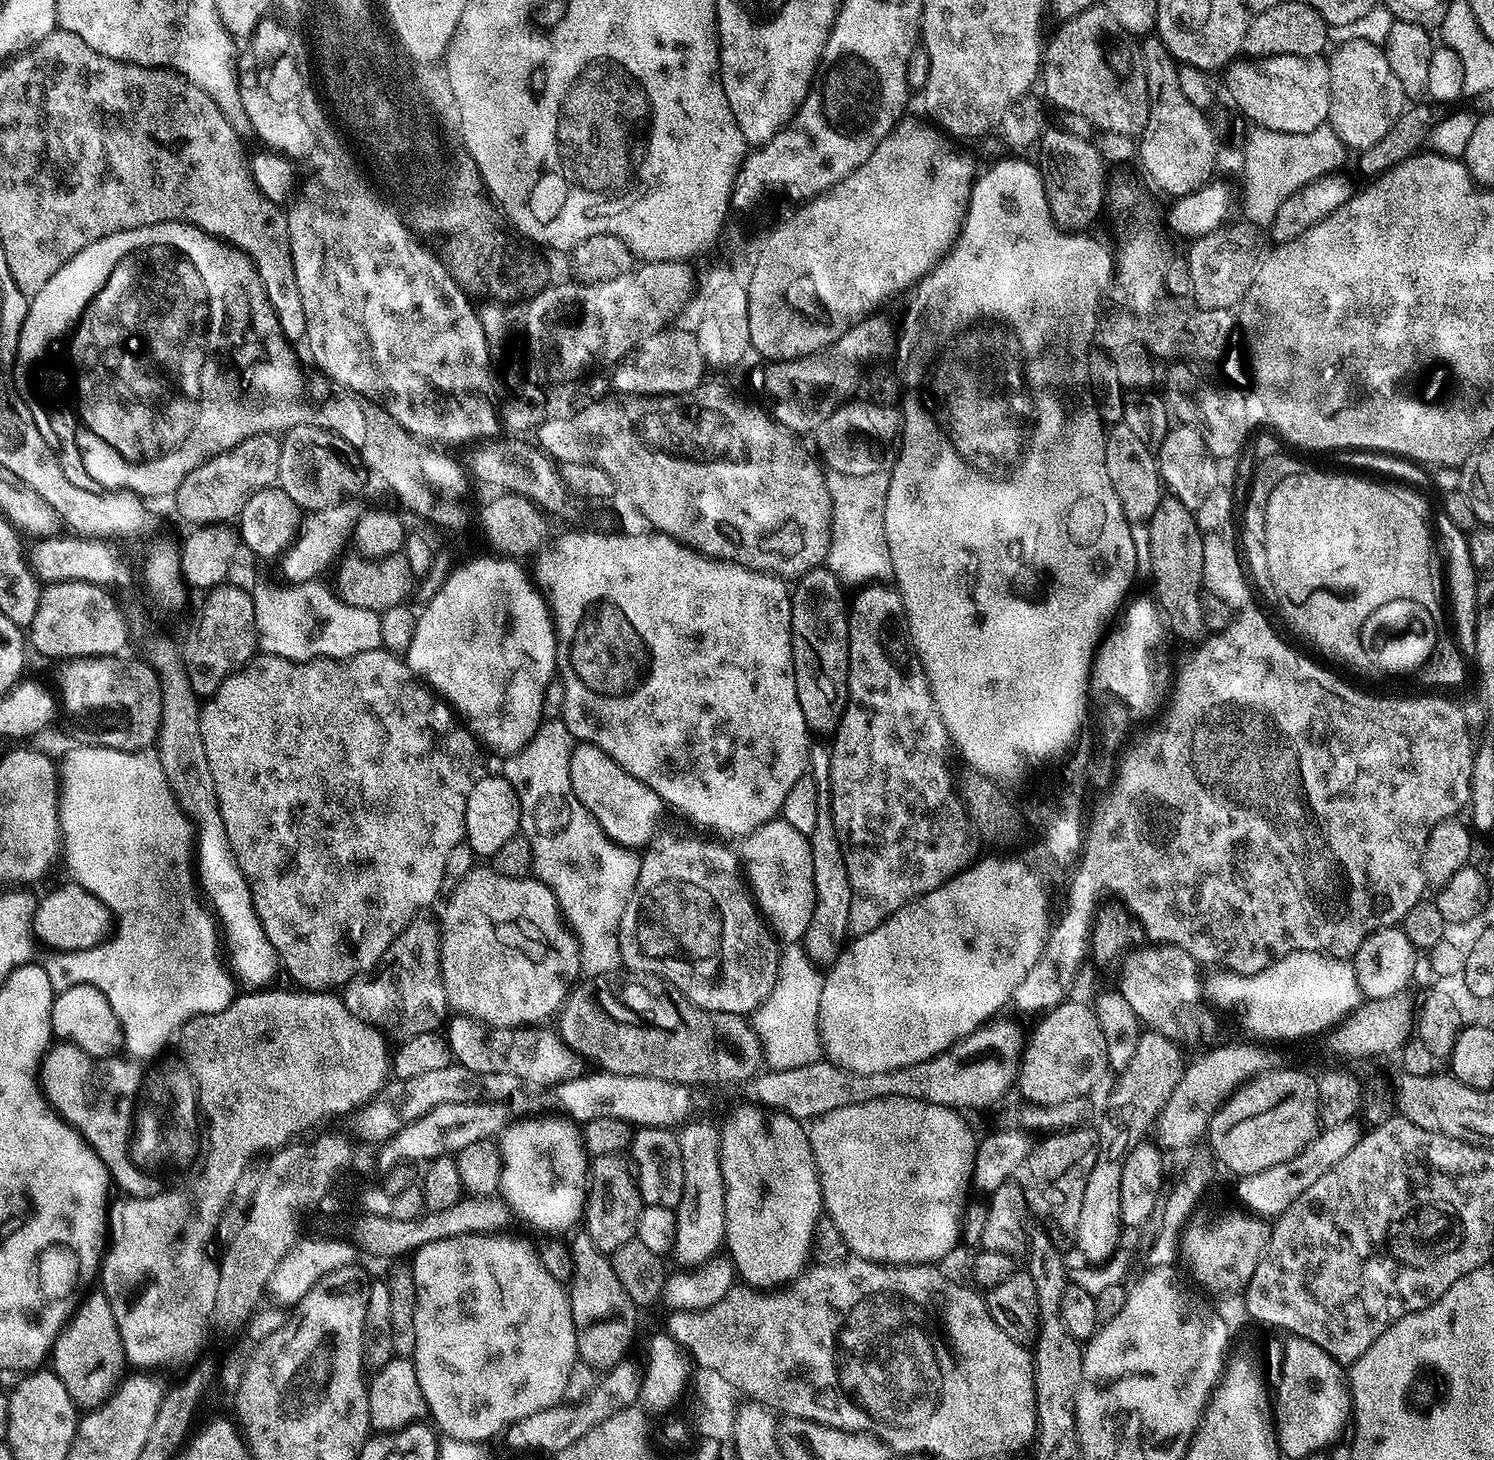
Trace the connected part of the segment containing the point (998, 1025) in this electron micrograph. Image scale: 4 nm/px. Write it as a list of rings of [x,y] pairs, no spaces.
[[[993,1018],[981,1024],[942,1055],[914,1066],[902,1066],[882,1074],[854,1074],[830,1063],[827,1058],[821,1058],[810,1066],[798,1066],[794,1070],[765,1071],[759,1077],[761,1080],[756,1092],[765,1105],[801,1122],[811,1122],[817,1116],[830,1114],[830,1110],[838,1110],[842,1106],[858,1106],[862,1102],[891,1096],[914,1098],[957,1110],[988,1108],[1011,1088],[1013,1091],[1020,1075],[1020,1058],[1026,1043],[1025,1033],[1020,1033],[1014,1021],[1000,1019],[1004,1018]]]

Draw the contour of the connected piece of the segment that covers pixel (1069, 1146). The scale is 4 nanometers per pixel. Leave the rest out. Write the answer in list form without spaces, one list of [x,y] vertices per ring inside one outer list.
[[[1076,1126],[1071,1130],[1060,1130],[1048,1134],[1044,1141],[1033,1147],[1026,1159],[1021,1162],[1014,1179],[1022,1186],[1022,1194],[1026,1194],[1026,1206],[1034,1217],[1035,1223],[1044,1229],[1055,1248],[1072,1250],[1076,1247],[1078,1234],[1078,1214],[1082,1211],[1082,1193],[1086,1191],[1086,1182],[1090,1178],[1090,1169],[1094,1167],[1094,1158],[1098,1158],[1100,1134],[1095,1127]]]

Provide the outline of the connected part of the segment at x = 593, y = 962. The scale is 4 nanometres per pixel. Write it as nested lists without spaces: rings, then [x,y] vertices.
[[[545,719],[539,730],[526,742],[522,750],[503,761],[502,774],[514,786],[520,807],[520,832],[528,839],[532,855],[531,875],[551,890],[560,915],[568,925],[568,931],[580,948],[580,970],[585,977],[604,976],[621,967],[620,923],[626,914],[626,902],[636,889],[640,873],[641,857],[633,849],[624,848],[604,832],[602,826],[592,817],[590,810],[578,802],[570,786],[570,754],[574,737],[564,725],[563,719]]]

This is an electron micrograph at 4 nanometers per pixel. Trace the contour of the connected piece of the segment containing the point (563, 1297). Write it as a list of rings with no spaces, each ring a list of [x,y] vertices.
[[[473,1234],[442,1238],[438,1242],[430,1242],[426,1246],[417,1248],[410,1260],[414,1286],[416,1287],[416,1305],[414,1306],[414,1338],[416,1345],[411,1359],[416,1366],[418,1386],[422,1386],[422,1394],[426,1398],[428,1416],[431,1423],[445,1437],[452,1439],[473,1440],[487,1442],[491,1436],[505,1431],[508,1425],[517,1424],[522,1418],[530,1414],[538,1414],[538,1410],[554,1408],[564,1400],[566,1394],[566,1378],[570,1378],[570,1370],[578,1363],[576,1354],[576,1331],[574,1318],[570,1310],[570,1302],[565,1285],[554,1278],[550,1278],[550,1270],[540,1264],[540,1254],[524,1240],[515,1240],[504,1234]]]

